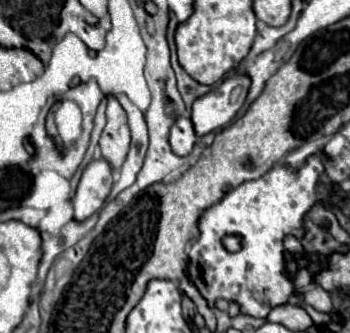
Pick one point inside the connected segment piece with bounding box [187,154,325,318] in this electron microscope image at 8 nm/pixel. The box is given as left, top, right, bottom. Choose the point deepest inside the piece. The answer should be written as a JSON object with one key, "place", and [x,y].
{"place":[263,211]}

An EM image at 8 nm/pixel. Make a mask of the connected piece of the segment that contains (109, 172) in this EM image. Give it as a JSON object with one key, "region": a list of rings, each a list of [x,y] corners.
{"region":[[[91,160],[83,176],[79,180],[73,206],[75,206],[75,220],[85,220],[91,214],[95,214],[103,202],[107,200],[113,184],[113,168],[107,164],[107,160]]]}

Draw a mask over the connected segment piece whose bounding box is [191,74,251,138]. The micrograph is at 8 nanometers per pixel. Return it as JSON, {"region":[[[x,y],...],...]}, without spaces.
{"region":[[[235,74],[193,102],[191,120],[199,138],[227,126],[235,118],[247,98],[249,84],[251,80],[247,74]]]}

